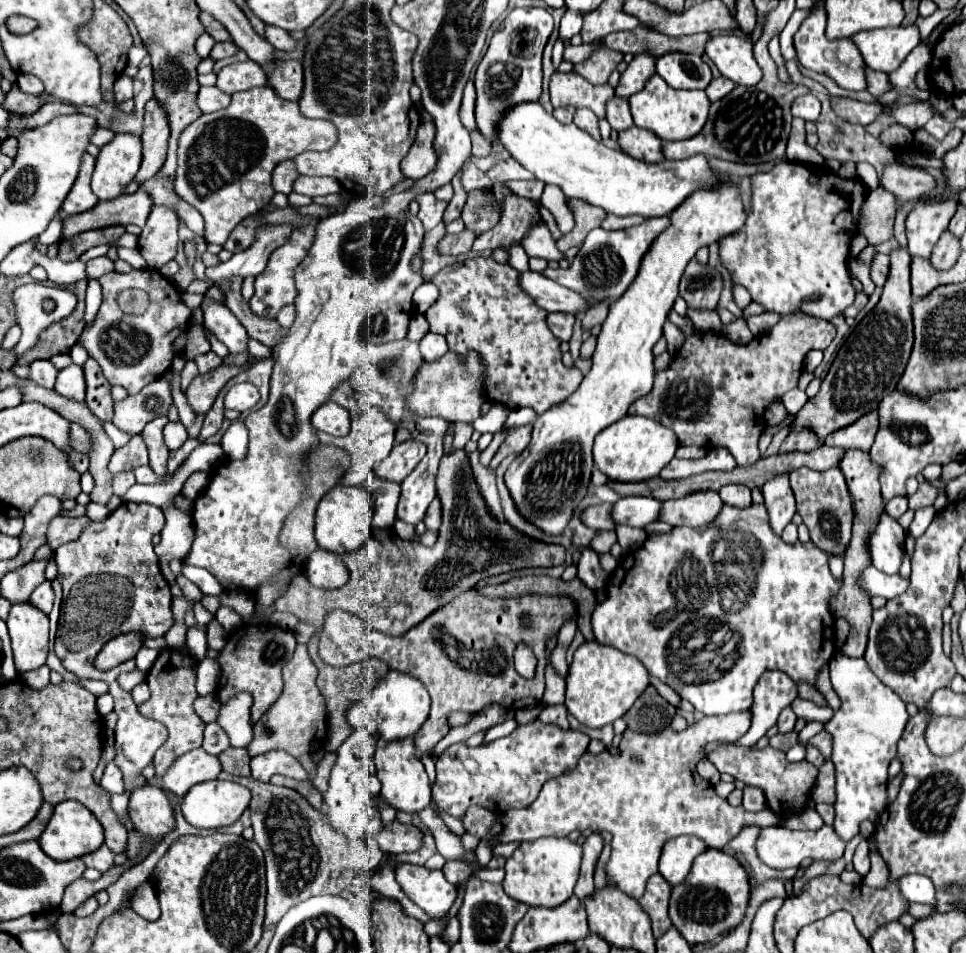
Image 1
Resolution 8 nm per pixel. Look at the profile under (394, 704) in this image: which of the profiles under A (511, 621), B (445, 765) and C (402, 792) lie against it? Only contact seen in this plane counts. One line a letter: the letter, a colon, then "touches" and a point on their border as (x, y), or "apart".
A: touches (427, 691)
B: apart
C: touches (396, 739)

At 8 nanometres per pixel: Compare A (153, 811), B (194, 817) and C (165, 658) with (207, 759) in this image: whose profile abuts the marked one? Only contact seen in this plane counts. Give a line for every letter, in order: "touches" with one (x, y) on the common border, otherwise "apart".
A: touches (157, 785)
B: touches (198, 783)
C: touches (177, 759)

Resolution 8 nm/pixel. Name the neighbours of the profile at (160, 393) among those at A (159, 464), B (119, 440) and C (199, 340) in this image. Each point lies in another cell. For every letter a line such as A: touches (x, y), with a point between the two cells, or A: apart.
A: touches (152, 419)
B: touches (119, 429)
C: apart

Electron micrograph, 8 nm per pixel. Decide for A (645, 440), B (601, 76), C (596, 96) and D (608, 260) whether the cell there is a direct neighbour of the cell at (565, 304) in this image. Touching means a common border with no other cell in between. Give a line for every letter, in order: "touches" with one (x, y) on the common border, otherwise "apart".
A: apart
B: apart
C: apart
D: touches (566, 287)

